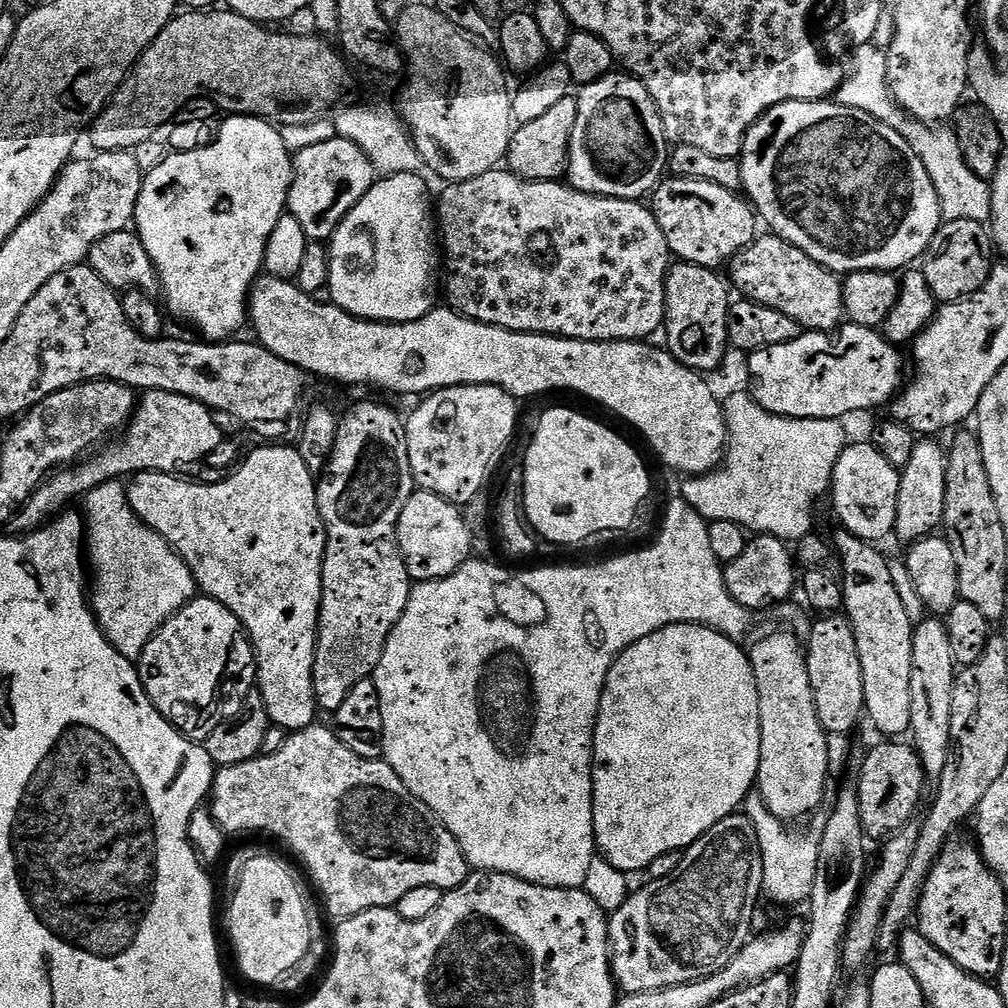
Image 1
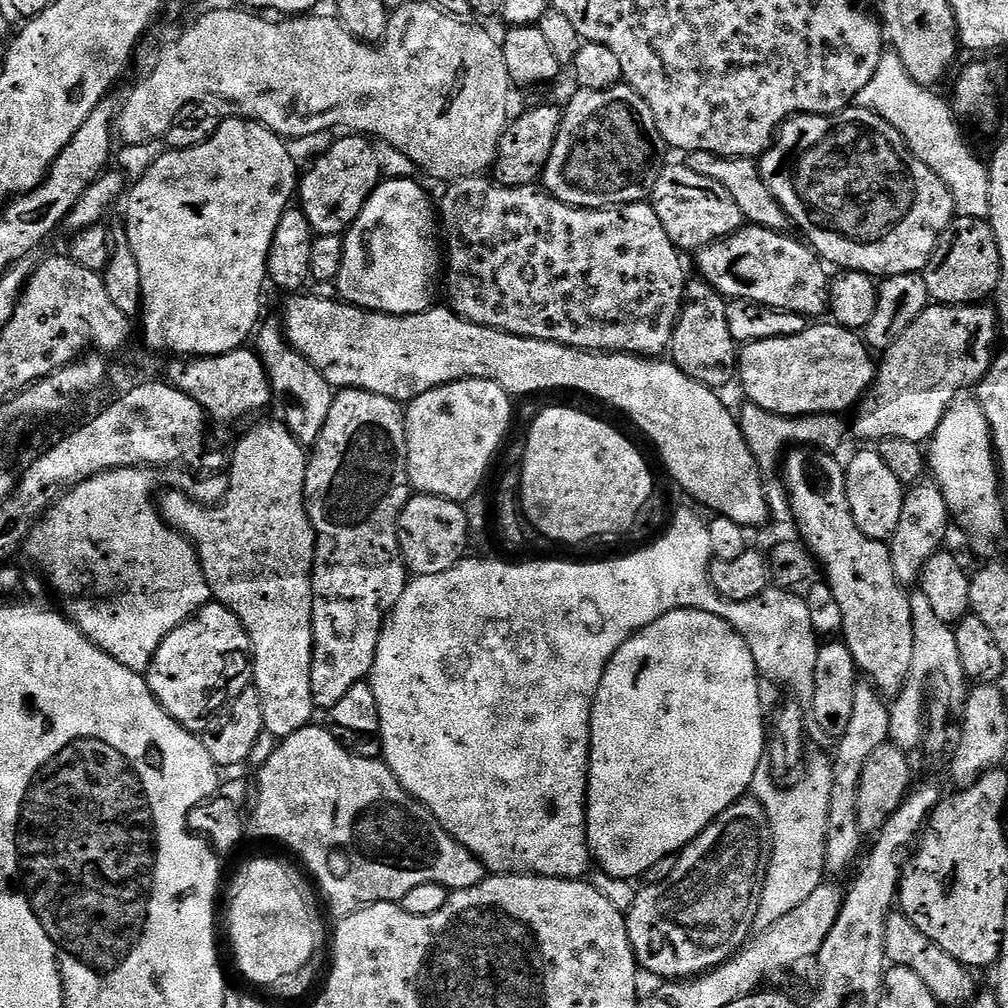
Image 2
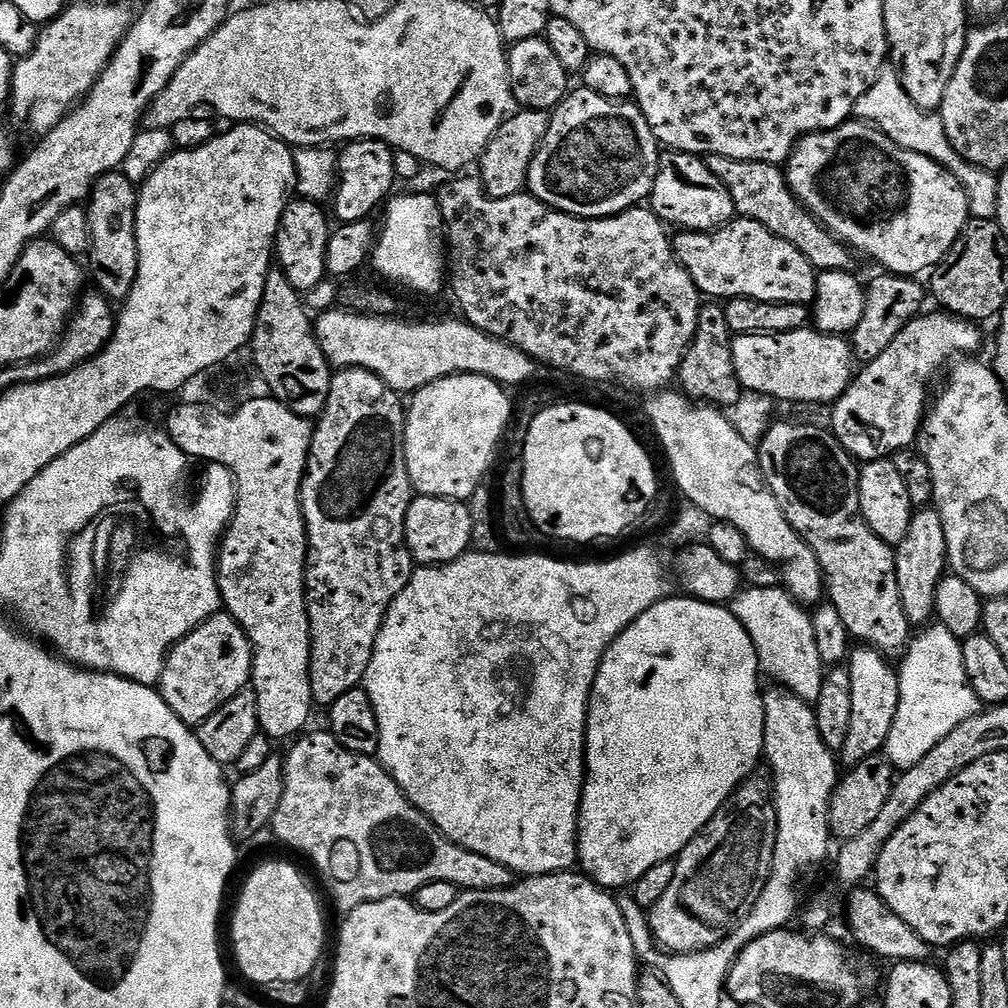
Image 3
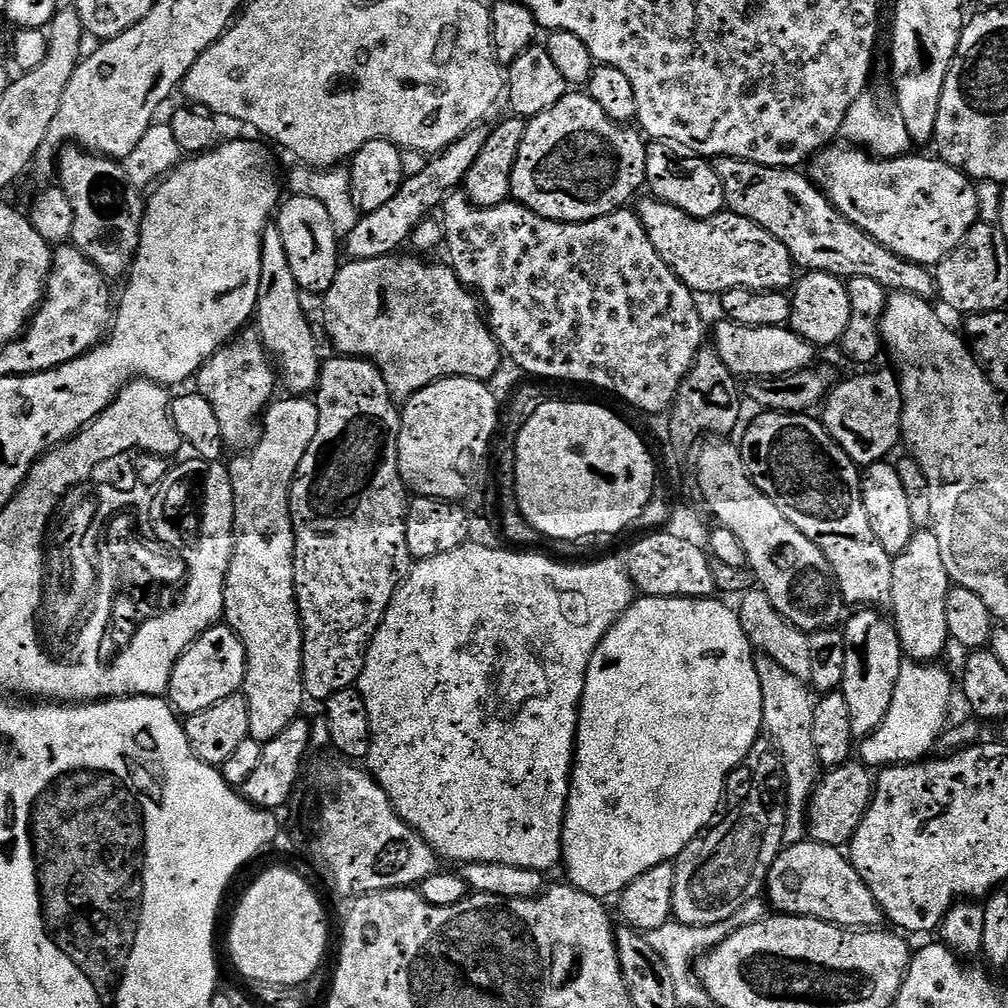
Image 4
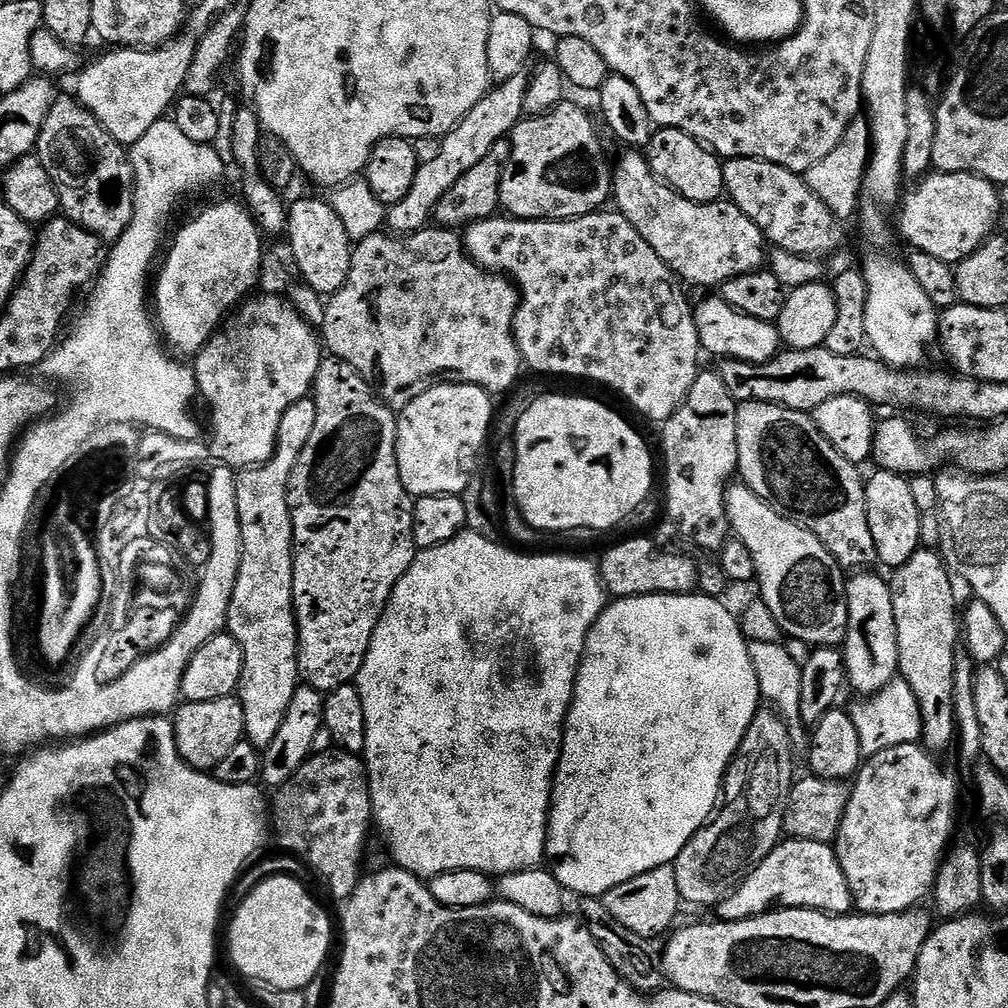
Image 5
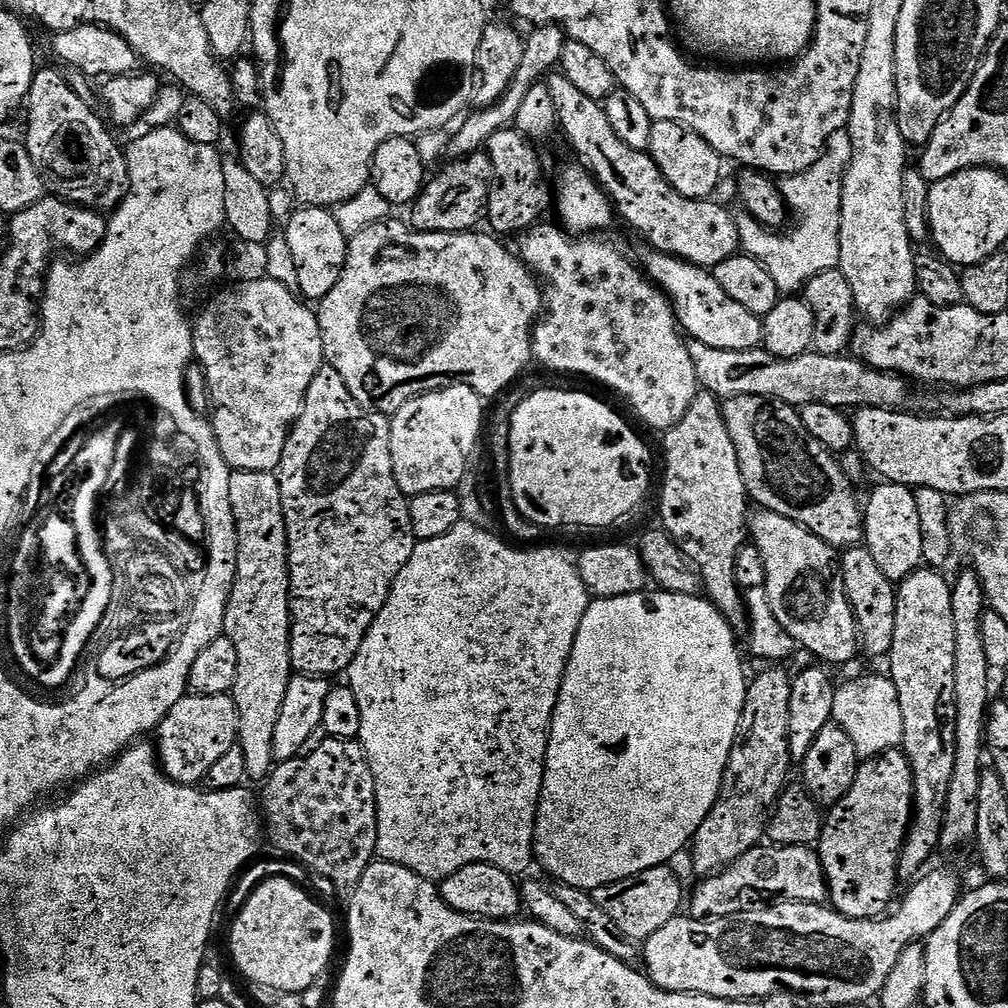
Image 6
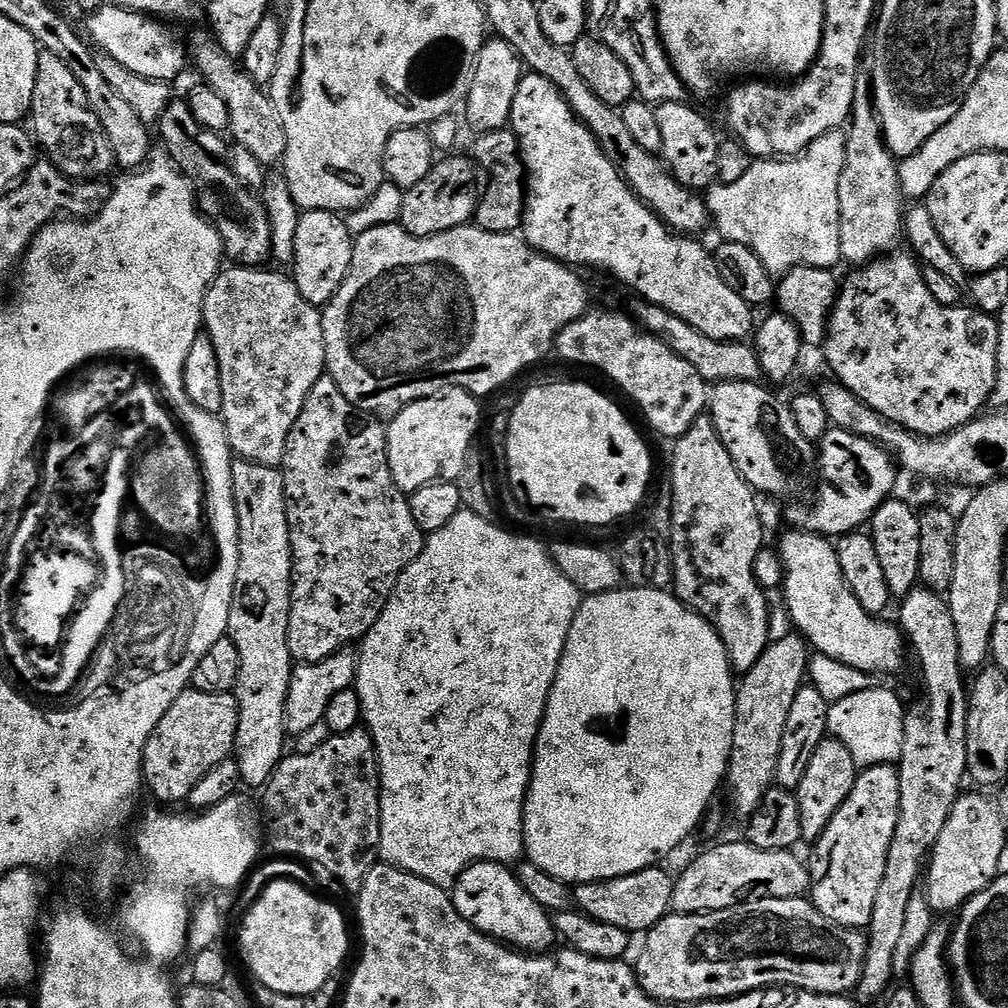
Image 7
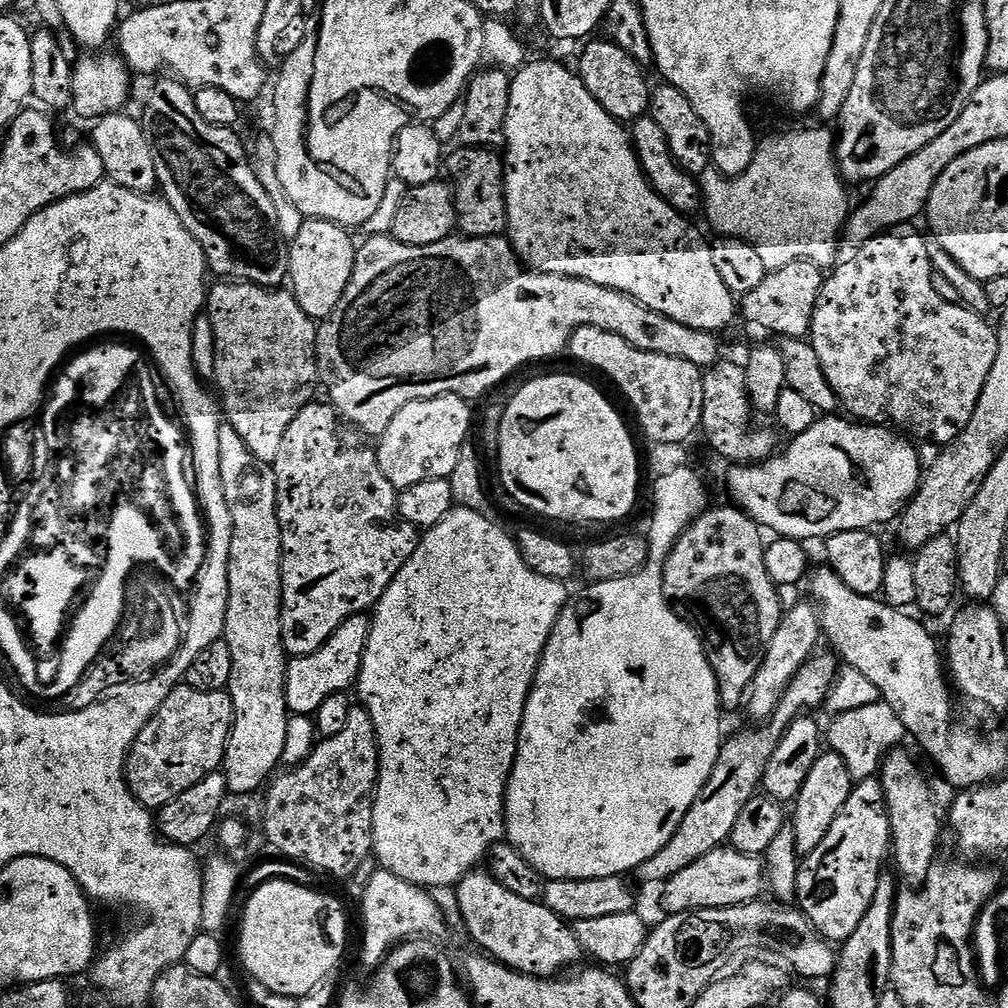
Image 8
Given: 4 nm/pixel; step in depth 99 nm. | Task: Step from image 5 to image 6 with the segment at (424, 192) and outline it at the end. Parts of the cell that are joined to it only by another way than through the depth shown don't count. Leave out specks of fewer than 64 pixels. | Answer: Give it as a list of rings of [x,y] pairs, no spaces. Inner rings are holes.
[[[545,24],[531,29],[532,33],[527,33],[524,41],[524,50],[521,65],[518,66],[517,74],[514,74],[514,81],[507,88],[506,94],[499,99],[497,104],[492,104],[488,108],[475,109],[460,126],[457,132],[451,137],[449,155],[454,158],[468,156],[470,153],[481,151],[488,140],[499,129],[513,125],[522,106],[523,99],[526,98],[535,83],[539,83],[548,73],[551,73],[561,60],[562,50],[566,43],[566,33],[559,24]]]

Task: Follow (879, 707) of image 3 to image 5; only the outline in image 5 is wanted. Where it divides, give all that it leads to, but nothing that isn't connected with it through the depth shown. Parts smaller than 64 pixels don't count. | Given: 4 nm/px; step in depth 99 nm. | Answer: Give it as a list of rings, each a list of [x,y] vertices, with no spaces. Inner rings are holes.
[[[876,570],[853,571],[844,585],[848,603],[848,629],[842,645],[844,671],[850,688],[864,698],[882,690],[900,670],[892,585],[872,571]]]

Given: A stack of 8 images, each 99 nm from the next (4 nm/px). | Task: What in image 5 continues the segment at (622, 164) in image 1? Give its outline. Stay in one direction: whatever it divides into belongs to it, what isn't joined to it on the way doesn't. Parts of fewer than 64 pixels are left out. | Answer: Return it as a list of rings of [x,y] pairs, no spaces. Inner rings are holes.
[[[561,102],[556,105],[555,108],[550,109],[548,112],[543,112],[541,116],[528,116],[527,118],[520,119],[517,124],[512,128],[510,133],[510,141],[512,140],[512,149],[508,152],[508,161],[505,159],[502,164],[502,171],[500,173],[500,208],[503,209],[505,213],[509,216],[515,216],[518,220],[573,220],[574,218],[578,218],[579,216],[585,216],[586,214],[590,214],[591,212],[599,212],[601,209],[605,207],[604,203],[609,203],[610,197],[612,195],[612,169],[613,165],[610,163],[610,156],[608,160],[608,156],[604,153],[604,144],[600,141],[600,132],[601,129],[598,127],[596,129],[596,124],[591,120],[590,117],[587,116],[586,113],[583,112],[582,109],[579,108],[576,104],[568,104],[569,102]]]

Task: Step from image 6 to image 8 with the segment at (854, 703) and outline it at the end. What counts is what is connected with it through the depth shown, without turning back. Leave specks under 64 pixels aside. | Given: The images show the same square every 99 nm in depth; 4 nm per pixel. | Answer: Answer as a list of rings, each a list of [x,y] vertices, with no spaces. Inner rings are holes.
[[[878,701],[871,705],[846,711],[837,715],[833,724],[826,728],[826,744],[831,751],[836,752],[850,771],[853,783],[873,779],[882,766],[883,759],[893,748],[899,747],[905,739],[906,733],[901,719],[889,704]]]

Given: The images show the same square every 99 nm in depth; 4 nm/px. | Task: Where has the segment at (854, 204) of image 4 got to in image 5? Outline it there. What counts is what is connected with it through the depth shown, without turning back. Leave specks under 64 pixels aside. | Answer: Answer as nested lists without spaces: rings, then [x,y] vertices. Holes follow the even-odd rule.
[[[933,171],[913,188],[913,192],[903,193],[899,208],[900,236],[915,251],[934,254],[934,258],[955,266],[993,235],[992,227],[1000,216],[1000,198],[992,181],[972,172]]]

